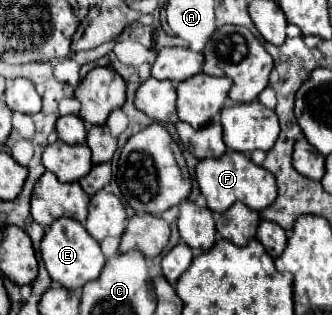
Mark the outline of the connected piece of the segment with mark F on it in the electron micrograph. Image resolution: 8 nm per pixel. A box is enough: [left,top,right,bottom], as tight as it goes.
[195,151,277,213]

